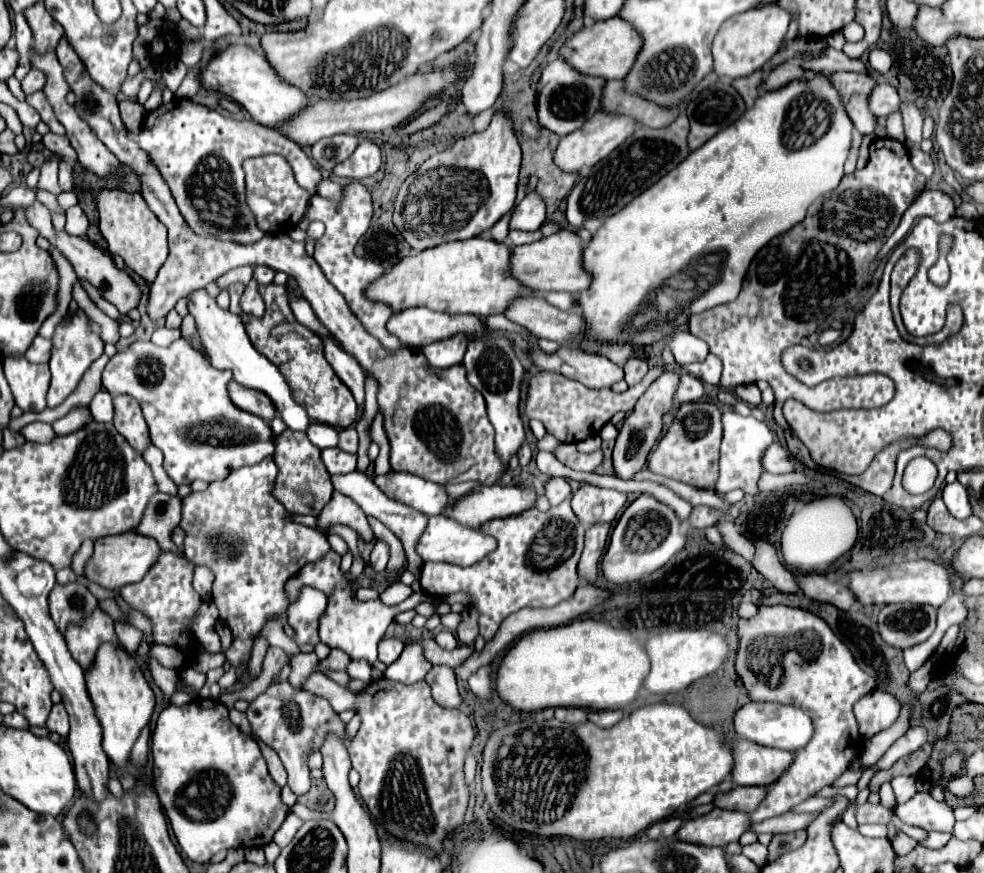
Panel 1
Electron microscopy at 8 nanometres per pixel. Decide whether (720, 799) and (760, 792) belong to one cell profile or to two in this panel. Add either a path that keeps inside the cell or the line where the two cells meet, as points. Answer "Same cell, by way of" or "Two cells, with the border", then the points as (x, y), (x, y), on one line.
Same cell, by way of (740, 798)

